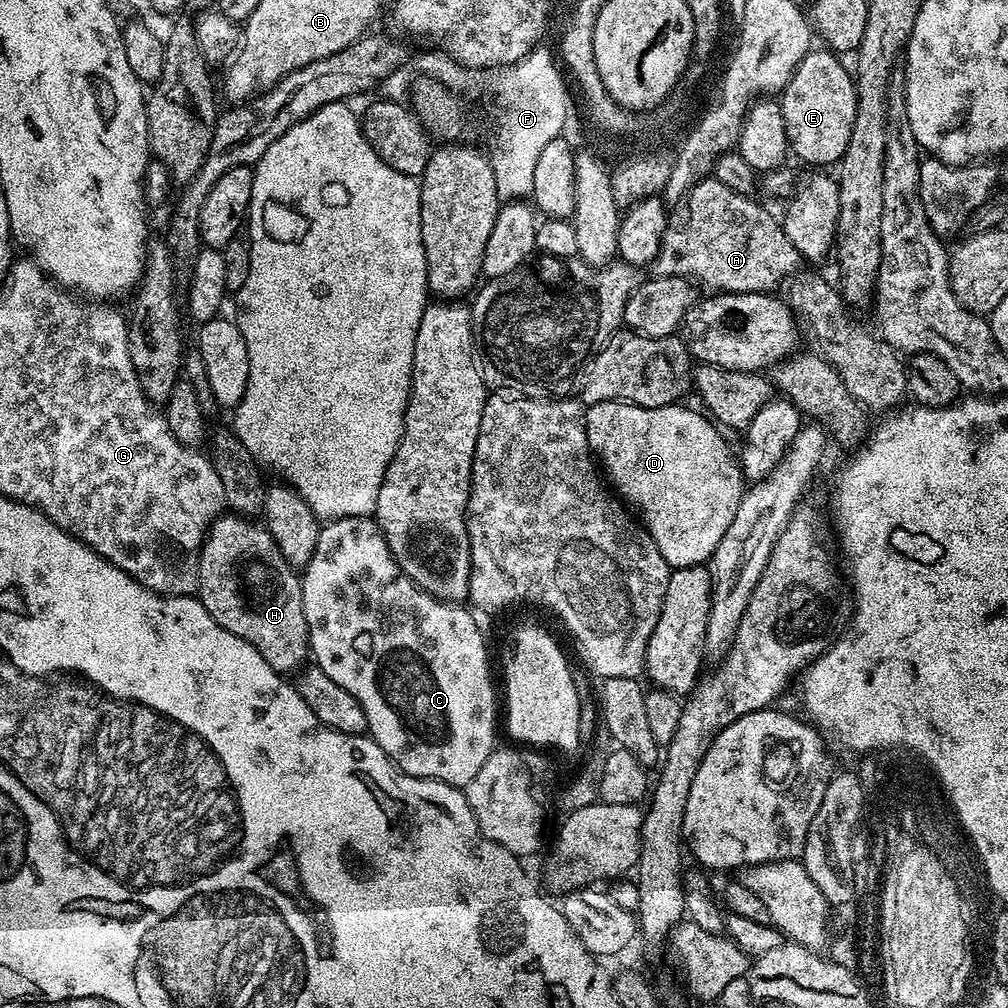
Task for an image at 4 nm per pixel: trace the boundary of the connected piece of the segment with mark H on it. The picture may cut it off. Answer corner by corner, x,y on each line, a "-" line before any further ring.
221,514
212,523
198,549
198,599
218,626
254,645
276,672
295,673
296,663
309,659
308,623
302,602
301,577
289,566
286,558
282,558
278,542
274,542
263,523
239,514

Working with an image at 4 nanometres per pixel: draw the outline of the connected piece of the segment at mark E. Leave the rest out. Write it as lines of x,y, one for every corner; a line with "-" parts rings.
813,50
807,52
800,65
794,70
790,82
779,93
780,109
786,122
786,138
793,157
805,160
808,164
835,165
844,157
846,146
850,142
850,130
854,126
856,117
856,86
854,76
839,64
837,57
831,51

